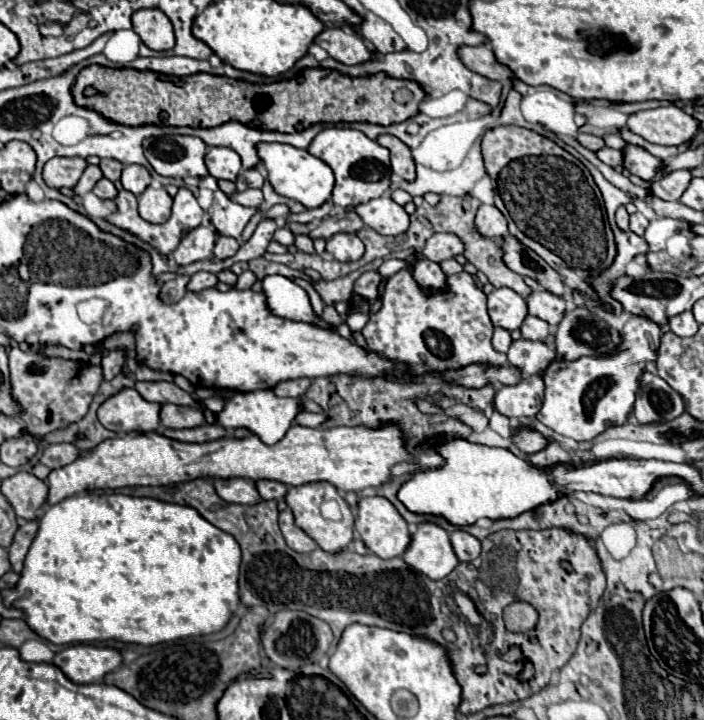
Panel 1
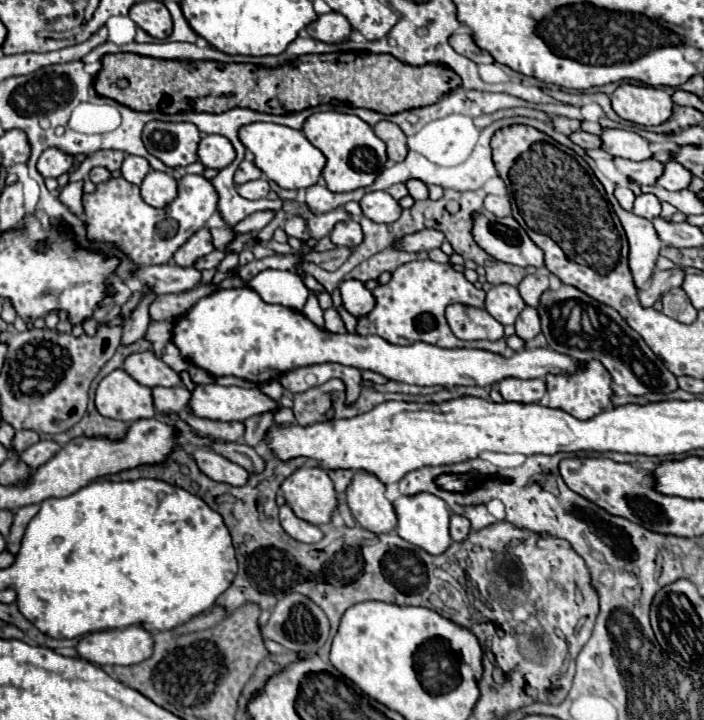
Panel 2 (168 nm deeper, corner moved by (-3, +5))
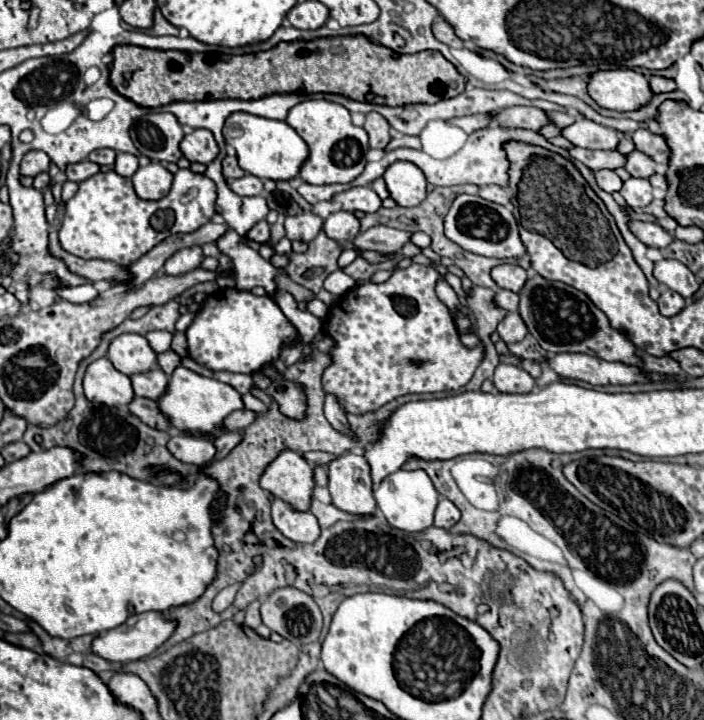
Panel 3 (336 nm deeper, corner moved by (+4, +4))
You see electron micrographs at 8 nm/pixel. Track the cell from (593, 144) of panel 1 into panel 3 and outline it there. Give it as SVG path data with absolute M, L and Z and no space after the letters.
M509 107L497 113L497 119L503 127L523 127L539 131L545 125L551 125L551 119L545 111L537 107Z

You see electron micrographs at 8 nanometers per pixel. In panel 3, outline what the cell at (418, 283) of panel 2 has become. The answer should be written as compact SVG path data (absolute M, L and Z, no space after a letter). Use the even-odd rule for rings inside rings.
M409 265L405 269L393 269L391 277L385 281L385 283L361 283L357 287L353 287L351 291L347 291L343 297L339 297L331 307L329 307L329 319L327 323L323 323L323 329L327 329L327 335L335 341L335 349L331 351L331 359L333 359L333 365L329 369L325 369L323 373L323 387L327 393L333 393L339 397L343 409L347 409L347 413L355 413L355 415L361 415L361 413L367 413L367 411L375 411L377 407L385 405L387 401L399 397L399 395L405 395L405 393L441 393L441 391L459 391L471 377L473 377L473 371L479 367L479 363L483 361L485 357L485 345L479 343L475 349L469 349L461 343L459 339L459 333L457 333L457 327L453 325L453 319L449 319L449 311L445 311L445 307L441 307L437 295L435 295L435 285L437 281L441 279L441 275L433 269L433 267L425 267L425 265ZM411 359L421 359L423 361L421 365L414 365Z

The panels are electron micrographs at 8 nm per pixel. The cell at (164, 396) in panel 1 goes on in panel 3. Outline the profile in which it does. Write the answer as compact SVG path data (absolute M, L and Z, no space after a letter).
M133 333L119 335L111 343L107 359L111 359L111 363L117 371L121 371L129 377L147 373L157 367L157 353L149 347L149 343L143 335L133 335Z

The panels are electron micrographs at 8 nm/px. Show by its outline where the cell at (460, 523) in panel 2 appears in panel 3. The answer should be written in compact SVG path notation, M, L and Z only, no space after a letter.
M441 497L439 505L437 505L437 511L435 511L435 527L451 529L459 521L459 517L461 517L459 509L449 499Z

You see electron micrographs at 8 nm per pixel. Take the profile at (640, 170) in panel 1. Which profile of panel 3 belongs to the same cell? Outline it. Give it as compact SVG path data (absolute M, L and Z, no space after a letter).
M579 119L573 125L565 127L563 137L569 139L575 147L583 147L583 149L613 151L619 145L619 135L615 129L599 125L589 119Z

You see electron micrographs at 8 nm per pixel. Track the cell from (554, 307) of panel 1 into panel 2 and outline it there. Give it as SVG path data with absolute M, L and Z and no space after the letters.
M526 274L518 286L520 296L524 298L524 302L532 308L538 306L540 296L544 290L548 290L548 276L546 274Z

